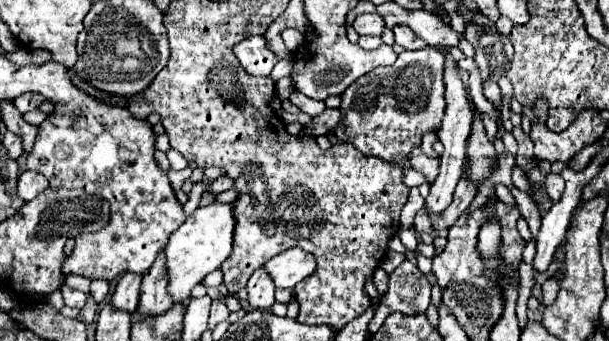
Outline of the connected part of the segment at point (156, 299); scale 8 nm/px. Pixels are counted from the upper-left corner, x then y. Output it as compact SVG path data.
M163 251L157 255L155 263L147 273L143 273L141 283L141 297L137 305L137 313L133 313L133 321L145 317L159 317L171 309L173 301L167 293L167 269L165 269L165 255Z

